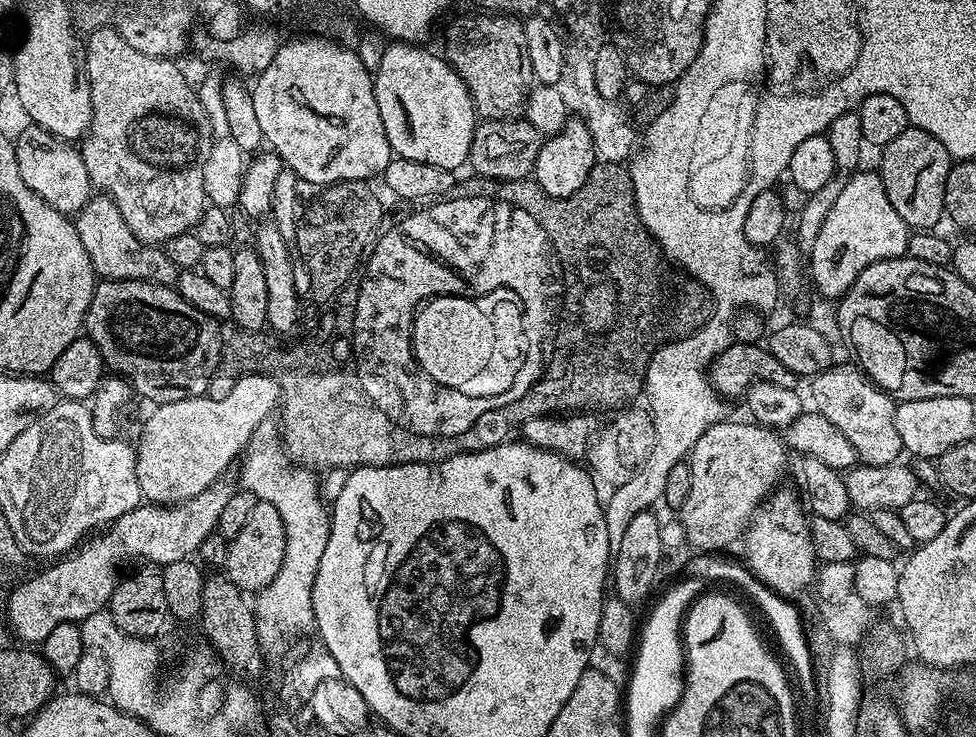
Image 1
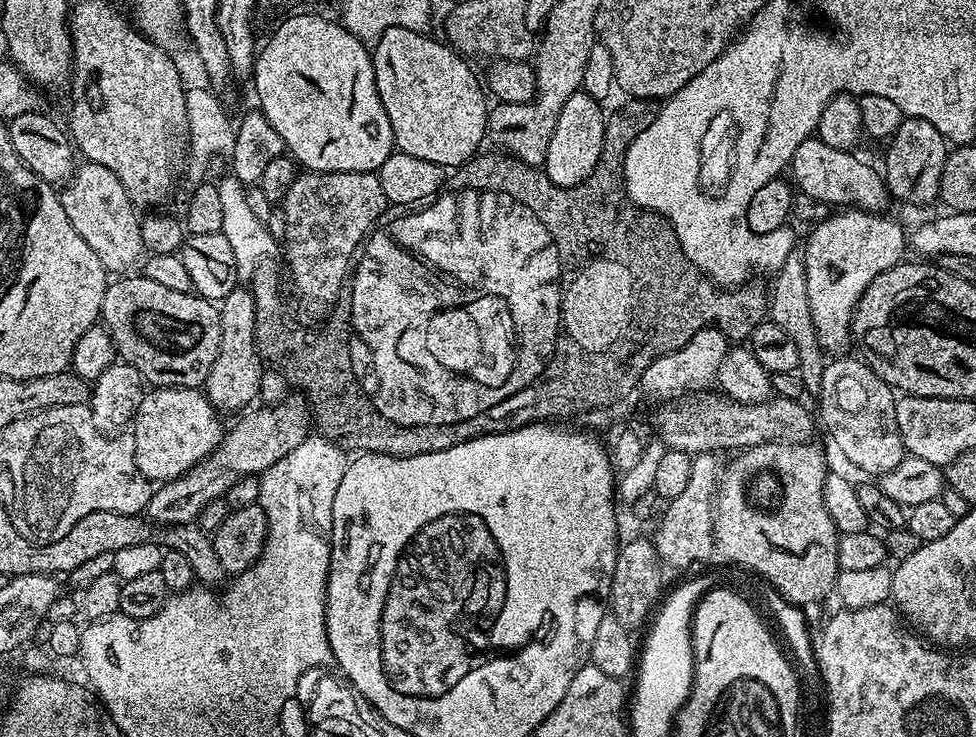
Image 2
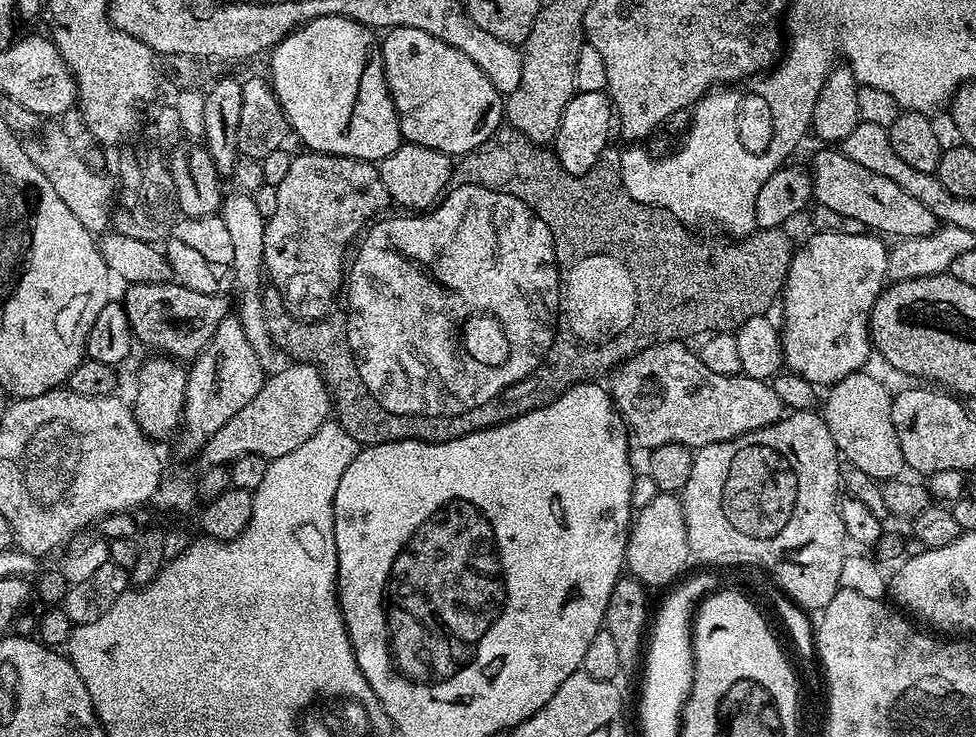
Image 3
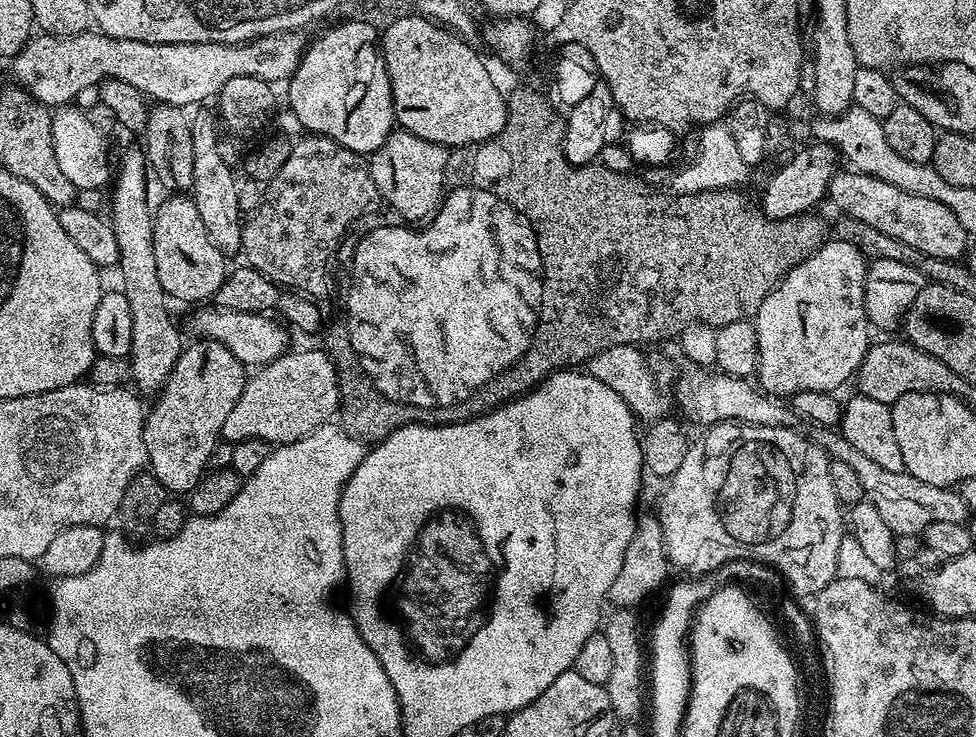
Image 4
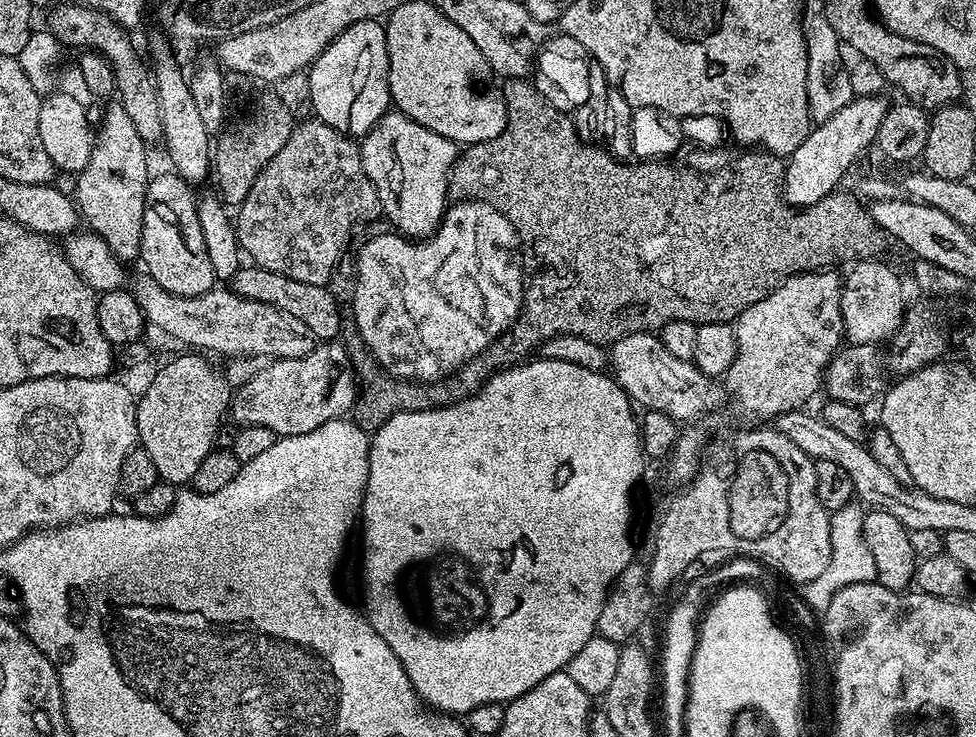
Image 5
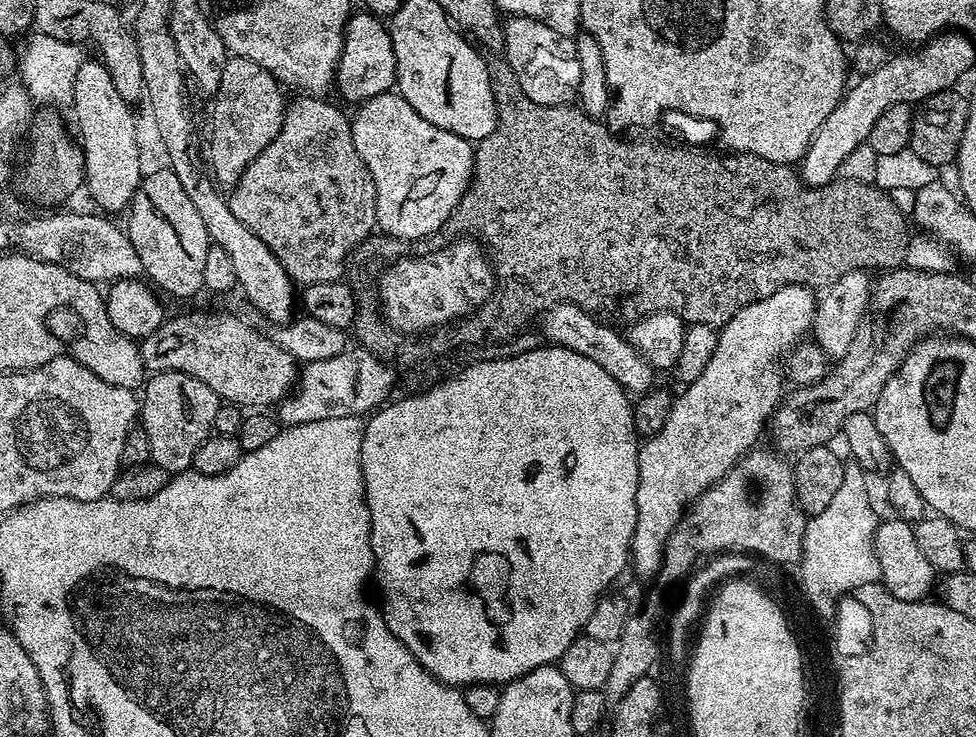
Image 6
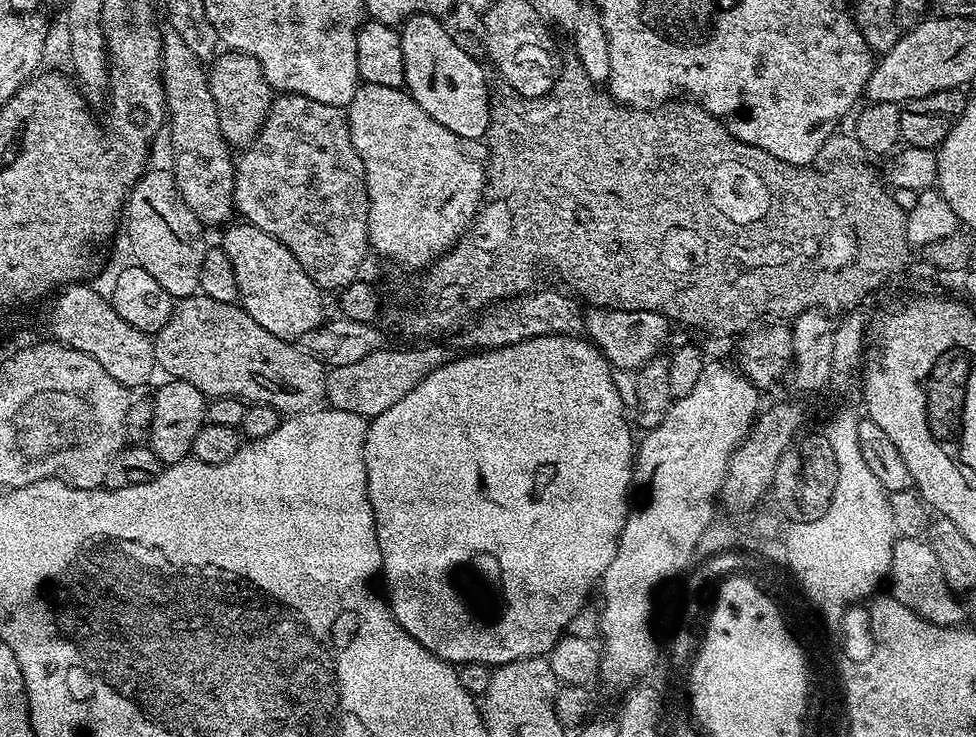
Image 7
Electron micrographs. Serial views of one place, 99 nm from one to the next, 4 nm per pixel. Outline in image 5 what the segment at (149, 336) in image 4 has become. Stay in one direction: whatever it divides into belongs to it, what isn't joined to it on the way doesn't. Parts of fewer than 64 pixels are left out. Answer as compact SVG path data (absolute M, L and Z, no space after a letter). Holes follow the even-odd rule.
M118 102L104 112L100 132L95 133L92 153L86 166L75 177L74 203L83 223L106 242L106 246L122 262L135 261L140 254L144 195L148 189L149 149L134 130L134 122Z

